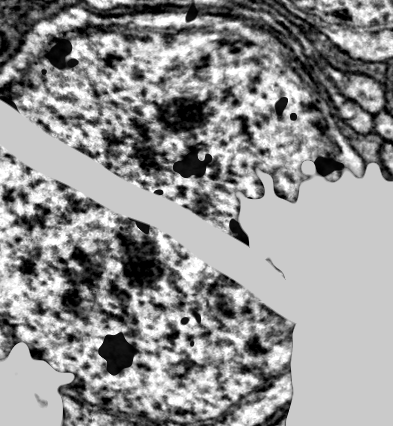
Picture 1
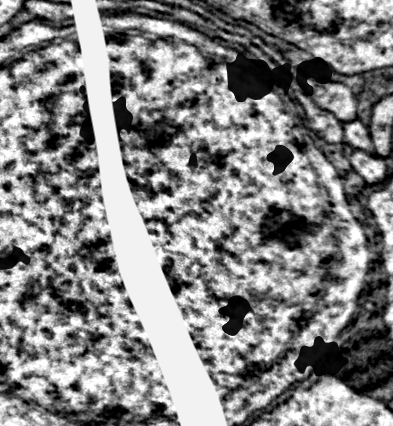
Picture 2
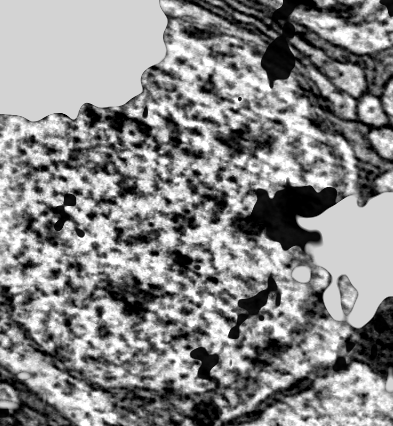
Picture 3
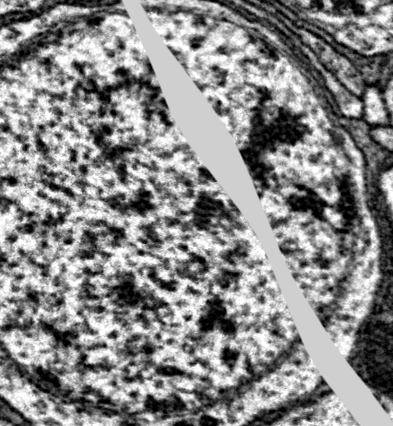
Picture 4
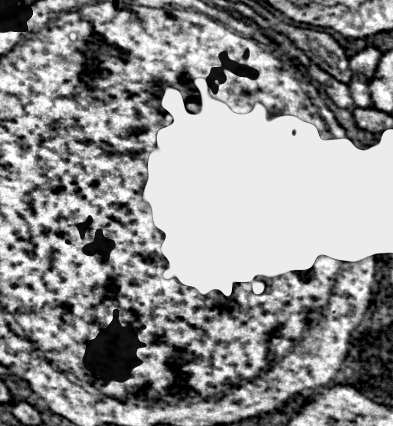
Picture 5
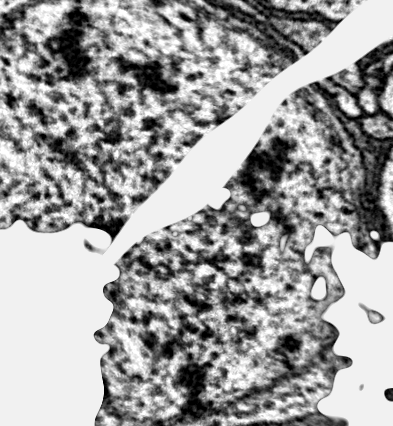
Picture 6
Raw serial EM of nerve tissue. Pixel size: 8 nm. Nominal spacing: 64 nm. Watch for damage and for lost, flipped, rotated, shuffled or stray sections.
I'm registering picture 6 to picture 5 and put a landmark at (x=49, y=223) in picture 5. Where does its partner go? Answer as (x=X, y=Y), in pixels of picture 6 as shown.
(x=45, y=218)

